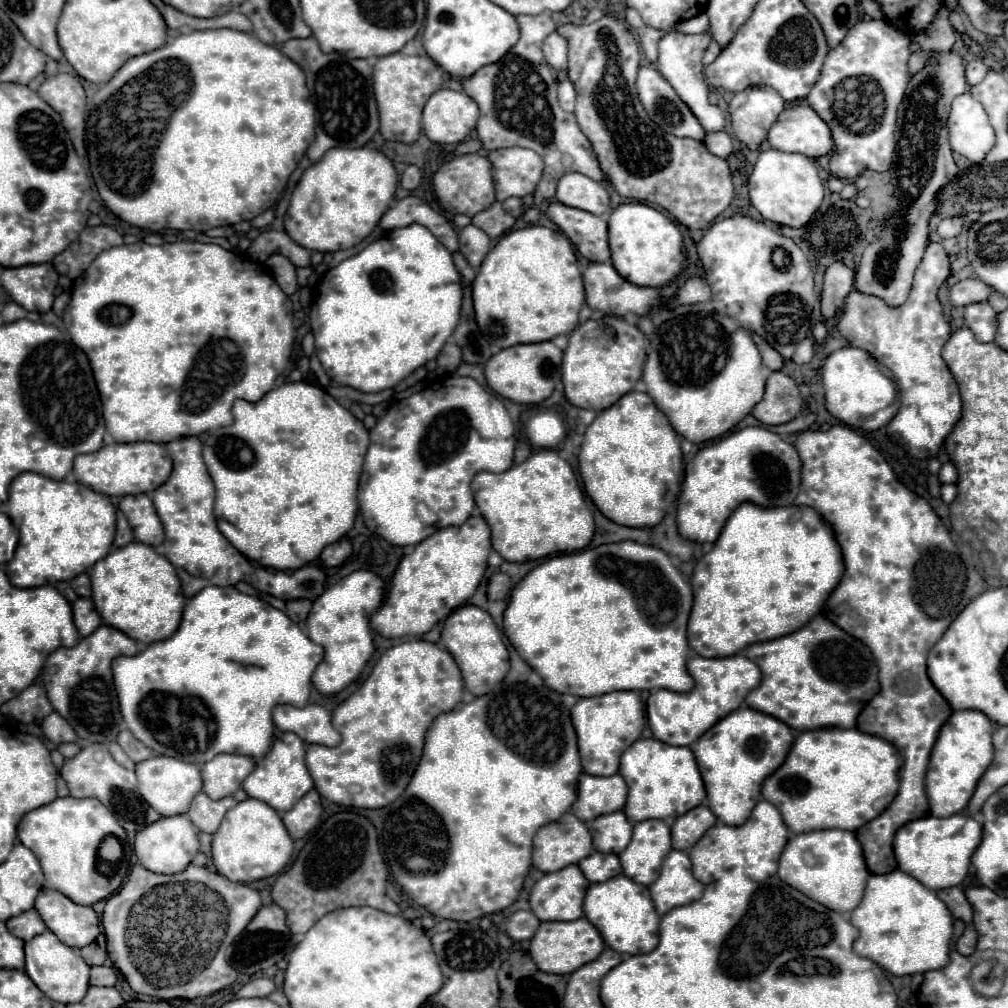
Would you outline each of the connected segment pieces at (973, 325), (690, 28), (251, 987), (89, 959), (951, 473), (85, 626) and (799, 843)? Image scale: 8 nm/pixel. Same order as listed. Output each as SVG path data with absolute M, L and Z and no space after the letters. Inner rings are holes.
M975 302L965 306L963 318L979 342L993 342L997 328L997 312L987 302Z
M705 14L693 16L691 20L683 20L677 24L679 32L687 32L687 34L699 34L699 32L707 32L709 28L709 18Z
M257 978L247 982L239 992L235 992L235 998L265 998L275 990L273 980L269 978Z
M91 942L91 944L83 946L81 956L89 966L99 966L99 964L107 962L107 950L103 946L99 946L97 942Z
M947 462L947 464L941 466L941 470L939 470L939 480L941 480L943 484L955 484L957 472L955 472L955 466L953 466L951 462Z
M77 598L73 602L73 620L81 636L89 636L97 626L101 626L101 618L91 598Z
M823 830L823 832L805 832L797 834L783 848L779 860L779 878L793 888L799 888L811 900L835 910L851 912L863 898L865 882L869 870L863 860L863 848L855 838L855 832L849 830Z

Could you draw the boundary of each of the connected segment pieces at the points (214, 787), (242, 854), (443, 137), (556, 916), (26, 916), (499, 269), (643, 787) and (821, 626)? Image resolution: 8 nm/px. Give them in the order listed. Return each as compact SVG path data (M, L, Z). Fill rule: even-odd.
M219 754L201 766L203 792L213 800L231 796L241 788L243 780L251 774L253 768L255 762L249 756Z
M247 798L227 812L219 830L213 834L213 864L219 874L233 882L253 882L281 872L293 854L293 840L269 804Z
M441 88L423 108L423 132L437 144L459 144L477 124L479 106L465 92Z
M571 864L559 872L545 874L539 882L535 882L529 904L541 922L577 920L583 916L583 896L587 888L589 880L577 864Z
M27 910L11 920L7 920L7 928L13 936L29 942L31 938L35 938L37 934L43 934L47 930L47 926L43 924L43 920L39 918L39 914L35 910Z
M545 226L511 230L485 256L473 280L475 320L485 340L497 348L553 340L577 326L583 292L577 256L561 232Z
M639 738L635 744L631 744L631 748L627 748L627 752L623 752L619 774L629 786L623 812L631 822L643 822L649 818L665 820L669 816L677 818L683 812L699 806L707 796L695 756L687 746L669 746L655 738Z
M815 616L793 634L751 644L743 654L755 660L763 674L761 684L749 692L745 704L783 720L795 730L825 726L853 728L863 706L879 692L877 664L873 658L871 670L869 648L825 616Z

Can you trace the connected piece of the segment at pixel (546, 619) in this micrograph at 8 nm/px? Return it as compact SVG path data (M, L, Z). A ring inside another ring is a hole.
M623 540L619 544L603 544L583 552L553 556L535 566L511 592L503 630L519 656L529 666L533 662L533 670L559 694L601 696L615 690L651 688L689 692L693 680L685 664L691 600L691 586L663 550Z

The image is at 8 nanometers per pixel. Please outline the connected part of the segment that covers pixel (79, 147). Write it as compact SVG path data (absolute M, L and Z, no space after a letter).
M55 74L41 84L37 94L51 108L55 108L55 112L61 114L63 126L67 128L75 150L83 154L85 90L81 86L81 78L73 74Z

